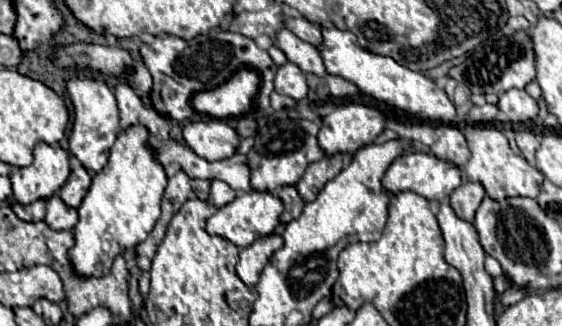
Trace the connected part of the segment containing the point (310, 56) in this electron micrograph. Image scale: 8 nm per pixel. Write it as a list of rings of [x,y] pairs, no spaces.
[[[289,29],[277,31],[275,45],[287,55],[289,61],[295,61],[295,65],[299,65],[305,73],[315,73],[319,77],[327,77],[327,73],[323,73],[323,61],[319,57],[319,51],[311,43],[301,41]]]

